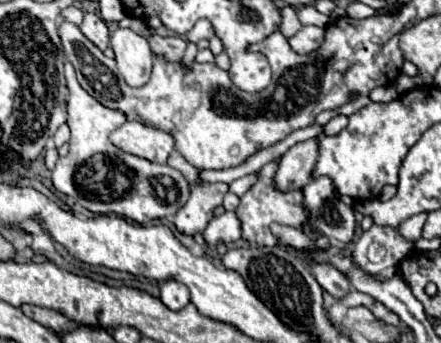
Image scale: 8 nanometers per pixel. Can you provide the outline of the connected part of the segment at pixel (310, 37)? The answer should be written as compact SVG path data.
M303 26L293 38L289 38L289 44L297 54L309 54L321 48L323 40L325 40L325 28Z

